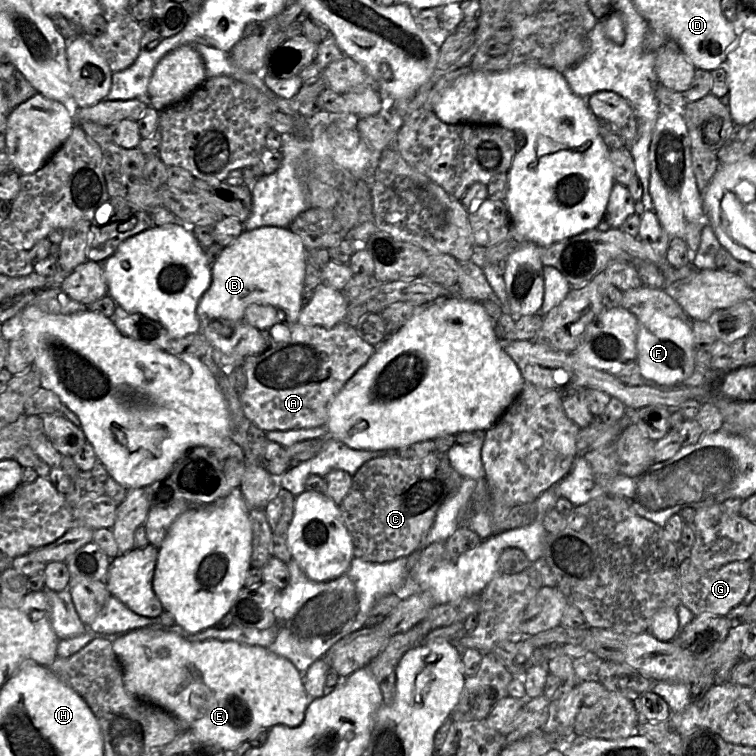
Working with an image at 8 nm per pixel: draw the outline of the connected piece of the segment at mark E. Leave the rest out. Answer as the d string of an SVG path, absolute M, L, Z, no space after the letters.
M143 627L128 631L112 641L112 648L123 671L123 682L126 690L134 697L153 703L170 712L182 725L193 732L201 741L218 746L223 750L237 747L242 742L248 741L254 733L272 728L281 724L289 727L300 725L309 705L309 695L307 694L304 683L303 673L301 673L288 659L275 654L266 648L247 645L234 641L204 640L201 642L188 641L181 636L151 627Z

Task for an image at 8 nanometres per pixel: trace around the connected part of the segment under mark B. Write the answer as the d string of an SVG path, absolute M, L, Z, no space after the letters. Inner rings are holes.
M264 226L259 227L253 230L244 230L242 234L230 245L223 248L217 260L211 266L211 283L206 292L201 297L198 306L197 306L197 315L200 321L201 334L207 340L207 342L214 348L220 350L222 353L231 355L231 356L239 356L246 358L252 355L258 355L266 351L271 346L271 337L270 330L277 324L285 324L287 328L293 326L298 322L299 314L302 309L301 303L301 294L304 287L304 276L305 276L305 268L307 263L307 250L302 242L300 236L292 232L288 227L276 227L276 226ZM251 304L262 304L262 305L270 305L277 309L278 311L278 322L273 324L270 328L266 330L260 330L257 327L251 325L246 321L245 311L248 306ZM213 320L226 320L230 322L230 325L233 329L232 334L229 337L224 337L214 330L212 330L209 325Z

